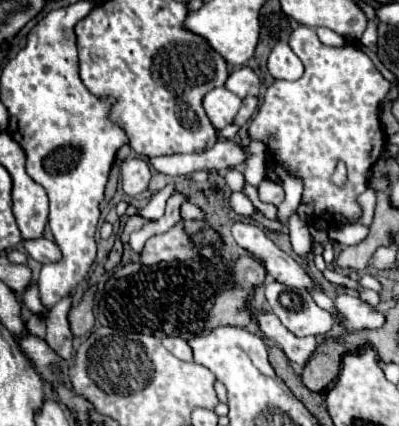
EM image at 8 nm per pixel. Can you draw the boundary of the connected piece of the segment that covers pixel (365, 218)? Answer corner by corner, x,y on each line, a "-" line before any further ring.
372,185
358,197
358,203
362,207
362,217
358,217
354,223
362,223
362,225
370,225
372,223
372,215
374,215
374,207
376,207
376,189
372,189

